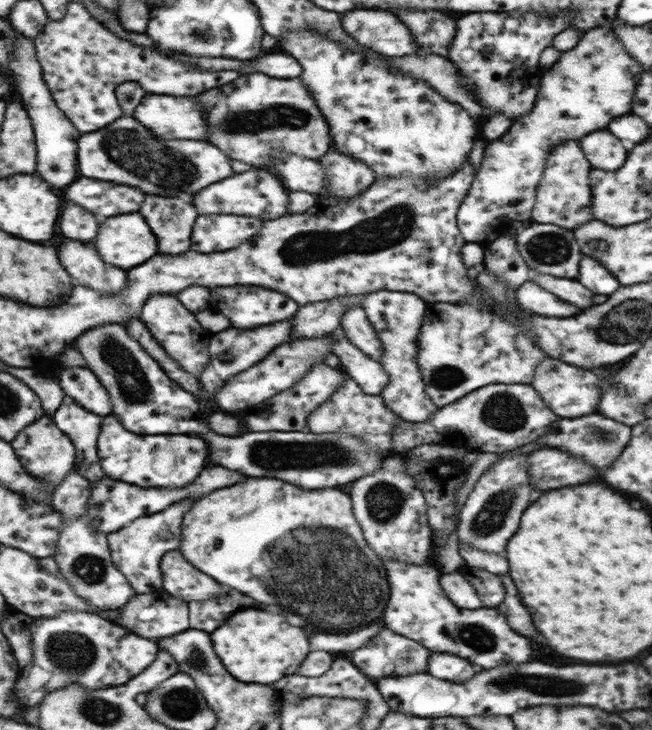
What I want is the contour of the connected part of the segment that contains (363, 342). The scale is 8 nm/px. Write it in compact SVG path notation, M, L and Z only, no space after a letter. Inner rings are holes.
M350 306L344 312L340 320L339 333L343 333L348 341L356 345L356 348L362 350L364 354L374 358L374 361L382 361L382 343L362 307Z

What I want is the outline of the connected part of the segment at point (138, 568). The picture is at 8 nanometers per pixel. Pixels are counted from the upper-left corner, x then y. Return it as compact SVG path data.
M196 497L184 499L163 511L140 517L116 532L107 533L112 563L128 578L137 594L148 594L163 588L163 575L159 568L161 557L170 550L178 551L180 548L182 518L194 504Z

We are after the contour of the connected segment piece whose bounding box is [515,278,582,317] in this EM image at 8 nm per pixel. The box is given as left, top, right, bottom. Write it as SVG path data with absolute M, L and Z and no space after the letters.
M530 278L515 291L517 303L532 314L536 312L540 316L564 317L574 316L576 312L582 312L574 304L564 302L550 291L546 291L538 283L534 283Z

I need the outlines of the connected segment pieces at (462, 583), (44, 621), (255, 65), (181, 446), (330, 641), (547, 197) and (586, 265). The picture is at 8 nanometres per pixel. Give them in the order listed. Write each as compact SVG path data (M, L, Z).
M456 569L452 574L443 574L440 578L441 588L446 592L448 599L458 608L482 609L484 602L476 593L475 587L469 582L464 572Z
M68 611L54 618L38 618L31 630L35 659L24 666L15 688L17 700L29 713L38 713L48 693L70 684L80 683L86 690L126 684L148 668L159 652L152 640L128 634L126 628L94 612Z
M268 54L262 58L256 58L256 62L252 62L248 66L248 72L262 72L266 76L279 79L298 78L302 74L302 65L292 55L284 54Z
M112 414L103 419L99 435L100 466L106 477L142 488L184 488L204 470L208 450L203 438L194 436L138 436Z
M382 624L368 626L360 632L352 634L314 634L310 636L310 650L324 650L324 652L352 652L369 644L370 638L377 636L376 632Z
M568 140L558 144L550 152L540 184L536 186L536 202L532 206L531 220L536 223L554 224L572 231L595 220L592 215L592 191L589 184L592 168L579 144L578 140Z
M584 256L580 261L580 274L577 281L582 282L586 288L590 288L592 293L596 294L612 294L620 288L618 280L606 270L606 266L602 266L598 260Z

